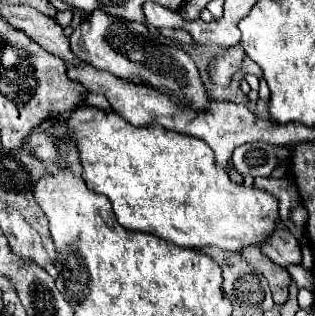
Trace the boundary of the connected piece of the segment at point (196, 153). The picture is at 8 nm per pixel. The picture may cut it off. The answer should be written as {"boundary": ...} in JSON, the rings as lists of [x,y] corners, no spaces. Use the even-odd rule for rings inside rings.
{"boundary":[[[88,105],[74,107],[72,113],[68,117],[60,117],[58,123],[68,127],[66,137],[56,137],[54,133],[36,129],[24,139],[26,145],[30,147],[30,153],[38,161],[62,169],[62,167],[70,167],[70,163],[66,161],[66,157],[62,157],[58,143],[62,141],[66,149],[78,147],[84,183],[88,185],[90,191],[102,193],[110,199],[118,223],[126,229],[144,231],[162,237],[170,243],[176,243],[180,247],[202,249],[212,245],[224,251],[240,251],[248,245],[258,245],[276,229],[278,201],[270,193],[258,187],[232,183],[228,173],[216,165],[212,149],[200,139],[166,131],[160,125],[134,127],[114,111],[104,111]]]}

